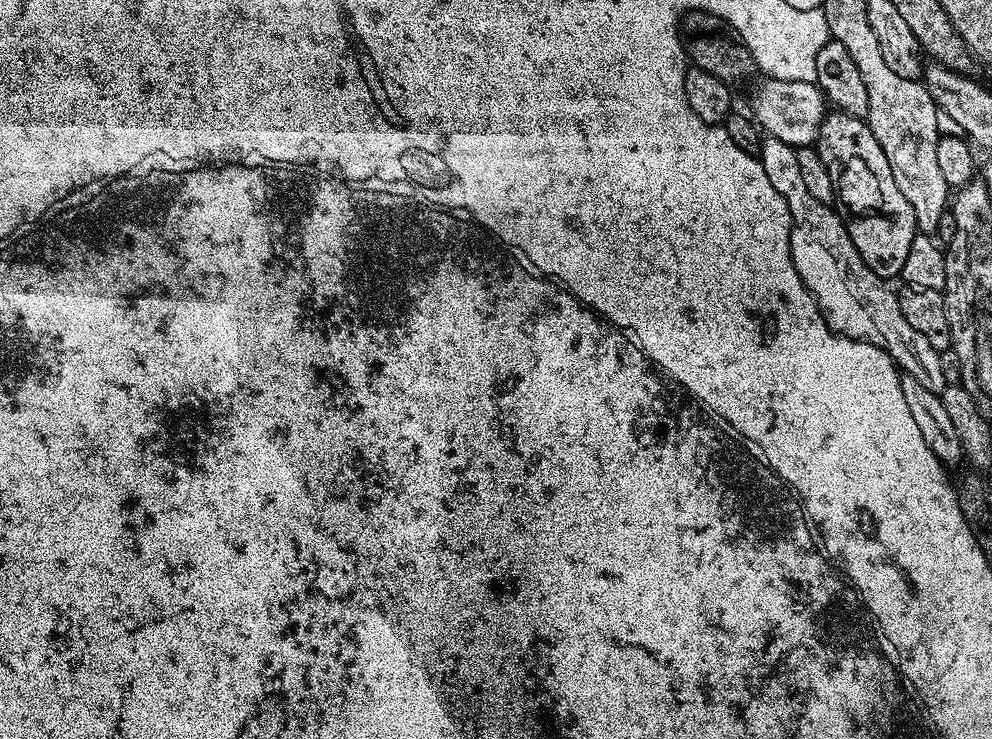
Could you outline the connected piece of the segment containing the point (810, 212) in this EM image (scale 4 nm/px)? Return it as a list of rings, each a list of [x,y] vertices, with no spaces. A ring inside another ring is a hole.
[[[765,135],[763,139],[764,145],[761,146],[760,152],[758,151],[760,165],[766,170],[766,178],[770,178],[770,186],[774,186],[778,194],[782,194],[792,215],[793,225],[799,231],[801,228],[832,259],[833,266],[840,271],[837,273],[846,281],[846,286],[850,290],[850,300],[860,304],[866,310],[866,314],[874,318],[876,336],[866,337],[865,342],[883,348],[901,373],[910,375],[919,385],[926,386],[932,392],[943,392],[946,381],[942,374],[940,353],[934,350],[934,346],[930,346],[930,342],[923,334],[918,334],[918,330],[910,326],[910,322],[906,322],[906,317],[898,306],[897,293],[891,292],[884,285],[887,283],[882,277],[874,274],[874,270],[870,270],[870,266],[862,262],[844,221],[840,218],[839,211],[835,207],[818,202],[818,198],[810,194],[810,189],[802,178],[802,166],[798,166],[796,149],[770,135]]]

